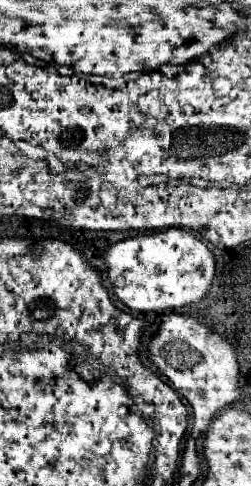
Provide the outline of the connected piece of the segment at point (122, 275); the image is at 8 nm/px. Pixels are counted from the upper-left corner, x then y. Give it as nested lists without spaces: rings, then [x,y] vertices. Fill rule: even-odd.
[[[167,229],[119,241],[103,255],[115,295],[133,311],[175,311],[207,297],[215,279],[215,255],[185,229]]]

